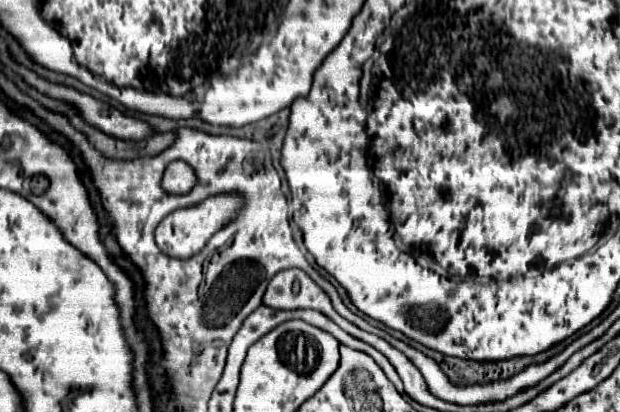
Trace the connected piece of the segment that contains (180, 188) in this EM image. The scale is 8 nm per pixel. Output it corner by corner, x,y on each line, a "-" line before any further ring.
174,161
166,167
164,177
162,177
162,189
168,195
188,195
196,185
196,177
194,177
194,169
184,163
184,161

